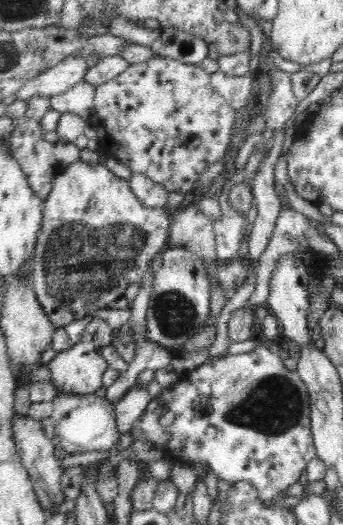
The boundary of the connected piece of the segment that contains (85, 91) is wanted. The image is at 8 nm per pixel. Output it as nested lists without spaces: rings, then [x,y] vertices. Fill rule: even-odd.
[[[86,81],[79,82],[76,87],[66,90],[63,94],[51,98],[51,110],[61,114],[71,112],[89,121],[94,112],[94,92],[96,87]]]

